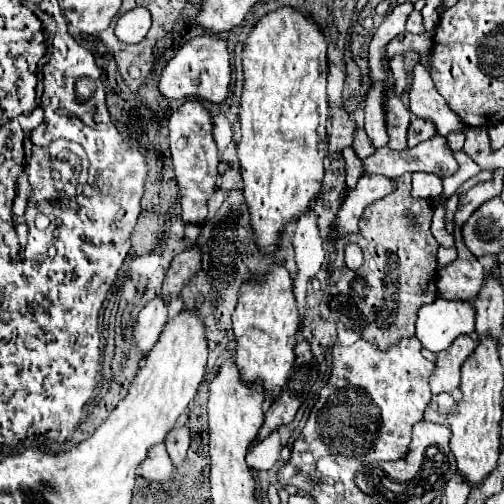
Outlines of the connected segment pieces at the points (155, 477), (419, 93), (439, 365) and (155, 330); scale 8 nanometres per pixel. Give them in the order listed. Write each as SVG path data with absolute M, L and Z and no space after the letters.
M158 443L154 447L150 447L148 451L148 457L142 461L140 465L140 475L148 481L160 481L164 483L166 479L170 479L174 471L174 465L166 453L166 447L164 443Z
M416 63L412 71L412 85L410 85L410 113L428 119L436 127L436 135L446 137L450 131L462 129L462 121L454 115L444 101L444 97L436 91L430 73L422 63Z
M460 335L452 347L436 355L436 369L430 379L432 393L452 393L460 385L460 367L468 355L476 349L476 341L468 335Z
M158 297L152 299L140 311L140 315L136 319L136 325L132 329L132 337L134 337L134 345L138 347L138 351L142 355L146 355L154 347L154 343L156 343L158 335L162 333L166 321L168 321L168 307Z

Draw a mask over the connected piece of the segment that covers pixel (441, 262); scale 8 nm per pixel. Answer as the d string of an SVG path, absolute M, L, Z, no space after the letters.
M440 247L440 249L438 249L438 255L436 255L436 263L438 263L436 267L442 269L442 267L450 265L454 259L456 259L456 249L454 249L454 247L450 247L450 249Z

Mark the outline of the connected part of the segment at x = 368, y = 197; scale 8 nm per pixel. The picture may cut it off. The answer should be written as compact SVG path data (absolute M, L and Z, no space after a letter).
M384 175L360 177L358 185L342 201L340 211L332 223L332 233L330 233L332 245L336 243L336 239L346 237L356 231L358 219L360 219L366 205L382 199L384 195L388 195L392 191L396 191L396 183Z

